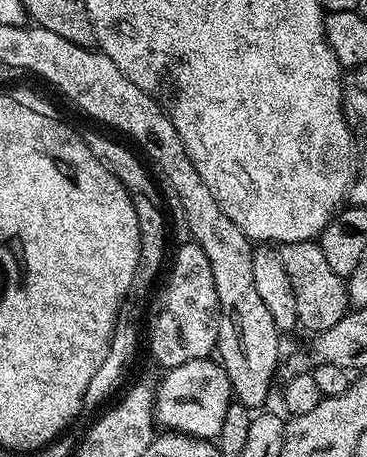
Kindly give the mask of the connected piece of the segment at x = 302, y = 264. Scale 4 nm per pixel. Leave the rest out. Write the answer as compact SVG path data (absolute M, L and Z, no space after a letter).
M298 241L289 243L279 249L281 263L285 263L285 271L289 271L289 283L293 287L293 295L297 295L297 319L302 328L308 329L308 334L314 335L329 331L329 327L334 327L336 323L341 323L341 319L349 312L349 302L347 299L347 282L337 271L329 268L329 263L322 253L321 247L315 241Z

